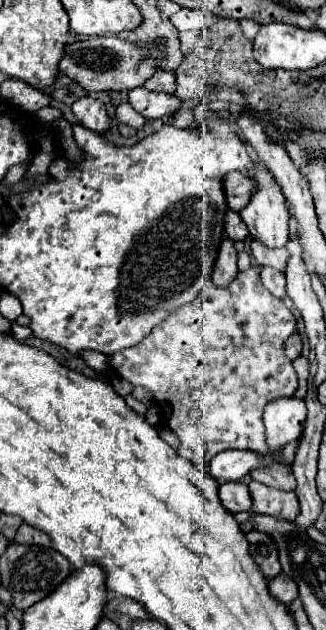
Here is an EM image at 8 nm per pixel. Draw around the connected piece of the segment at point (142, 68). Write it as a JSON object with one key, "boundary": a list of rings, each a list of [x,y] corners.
{"boundary":[[[91,36],[85,40],[69,42],[65,46],[65,54],[59,62],[59,72],[69,76],[87,92],[103,92],[103,90],[133,90],[145,84],[157,70],[161,56],[159,52],[165,50],[165,42],[151,40],[149,46],[139,46],[135,42],[121,40],[117,36]]]}

